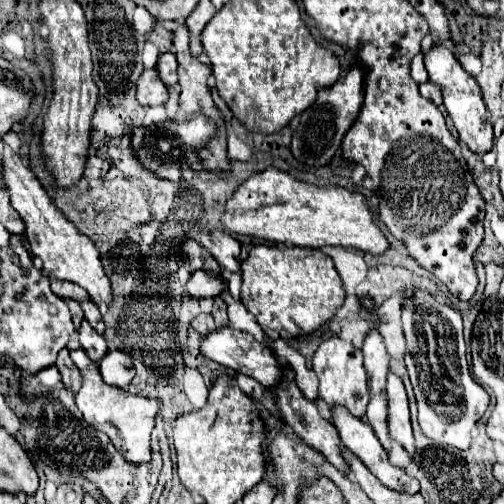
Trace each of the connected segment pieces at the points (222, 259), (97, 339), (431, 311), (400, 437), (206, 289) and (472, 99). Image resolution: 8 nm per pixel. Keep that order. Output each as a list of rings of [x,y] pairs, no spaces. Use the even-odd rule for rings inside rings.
[[[211,230],[209,236],[211,236],[211,242],[213,242],[213,246],[211,246],[213,258],[221,264],[221,268],[225,268],[229,272],[237,272],[239,270],[237,258],[239,258],[239,250],[241,250],[239,242],[223,230]]]
[[[81,322],[81,328],[79,328],[79,342],[81,342],[81,348],[87,352],[89,358],[93,358],[95,362],[99,362],[103,358],[103,354],[107,352],[107,342],[105,338],[95,332],[89,322]]]
[[[427,292],[413,294],[413,300],[403,306],[403,330],[409,348],[405,366],[419,406],[419,426],[437,444],[467,450],[471,446],[471,430],[489,408],[491,398],[469,374],[461,314],[439,304]]]
[[[393,372],[387,378],[387,400],[389,400],[389,434],[409,452],[409,456],[413,456],[415,438],[409,420],[409,402],[401,378],[395,376]]]
[[[195,270],[187,282],[187,290],[193,298],[215,298],[227,288],[223,274],[209,274],[207,270]]]
[[[433,46],[427,54],[425,54],[425,66],[429,72],[429,80],[441,86],[443,92],[443,104],[447,108],[447,114],[451,116],[455,130],[459,134],[459,140],[463,144],[467,144],[467,148],[475,154],[485,154],[493,148],[493,126],[489,122],[487,116],[487,108],[485,102],[479,94],[479,84],[475,82],[473,76],[469,76],[461,64],[457,62],[457,58],[451,54],[451,50],[443,48],[443,46]]]

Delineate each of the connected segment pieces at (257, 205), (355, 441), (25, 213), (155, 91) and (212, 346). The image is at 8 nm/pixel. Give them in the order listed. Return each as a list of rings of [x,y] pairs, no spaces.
[[[277,168],[253,174],[241,184],[227,202],[223,226],[237,234],[259,236],[285,246],[351,246],[371,254],[381,254],[389,248],[387,238],[371,218],[365,196],[347,188],[319,188],[303,184]]]
[[[337,406],[337,408],[333,410],[333,424],[335,424],[335,428],[337,428],[337,432],[339,432],[345,448],[349,448],[387,488],[397,490],[397,492],[405,492],[405,494],[417,494],[417,492],[419,492],[419,482],[417,482],[415,478],[411,478],[405,470],[393,466],[393,464],[389,462],[389,456],[387,456],[385,448],[381,446],[381,442],[377,440],[377,436],[373,434],[373,430],[371,430],[369,424],[353,418],[347,410],[343,410],[343,406]]]
[[[9,146],[3,148],[3,178],[11,196],[11,206],[19,212],[19,216],[27,224],[25,236],[29,240],[31,254],[43,260],[43,270],[51,278],[79,284],[81,288],[89,292],[91,300],[97,306],[109,306],[113,302],[113,294],[111,294],[109,278],[99,260],[99,250],[95,248],[91,238],[81,234],[65,218],[65,214],[53,204],[53,200],[49,198],[45,188],[39,184],[39,180],[33,176],[33,172],[21,162],[21,158]]]
[[[145,70],[137,80],[137,100],[141,106],[159,106],[165,104],[169,92],[161,82],[157,70]]]
[[[229,326],[225,328],[217,328],[215,332],[209,332],[203,342],[201,342],[201,348],[199,348],[201,356],[205,356],[207,360],[213,360],[221,366],[227,366],[227,368],[233,368],[235,372],[239,374],[245,374],[245,376],[251,376],[255,378],[257,382],[261,382],[267,390],[273,390],[277,382],[283,380],[283,372],[285,372],[285,366],[277,360],[277,356],[273,354],[273,348],[267,344],[267,342],[257,342],[251,334],[247,332],[239,332],[239,330],[233,330]]]

